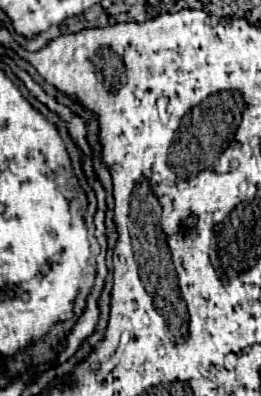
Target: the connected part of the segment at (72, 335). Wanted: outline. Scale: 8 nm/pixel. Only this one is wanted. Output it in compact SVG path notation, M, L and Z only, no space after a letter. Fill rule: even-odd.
M99 256L97 258L97 276L95 276L95 284L91 288L91 294L87 296L87 308L85 312L79 316L79 320L75 322L75 326L67 332L67 340L65 340L65 346L63 346L63 352L61 352L61 358L69 358L77 346L93 332L95 324L97 324L97 300L99 300L99 294L101 294L101 288L103 288L103 280L107 276L107 268L105 268L105 262L103 258Z

